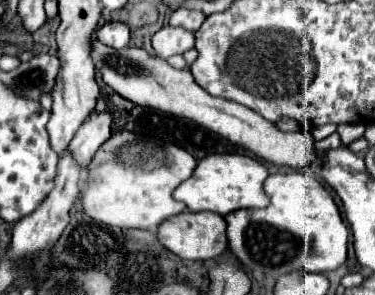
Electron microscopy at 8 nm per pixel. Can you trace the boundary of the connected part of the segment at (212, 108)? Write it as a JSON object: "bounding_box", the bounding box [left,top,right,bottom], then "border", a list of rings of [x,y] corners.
{"bounding_box":[91,38,319,168],"border":[[[97,38],[93,40],[91,56],[93,56],[97,70],[103,74],[103,80],[115,92],[119,92],[125,100],[129,100],[133,104],[161,110],[161,112],[167,112],[173,116],[189,118],[189,120],[205,126],[207,130],[219,134],[221,138],[225,138],[237,146],[243,146],[245,150],[253,152],[255,156],[259,156],[271,164],[277,164],[277,166],[307,168],[307,166],[319,164],[319,152],[315,148],[315,140],[311,134],[281,132],[275,124],[263,120],[263,116],[259,116],[251,108],[237,104],[233,100],[227,100],[227,98],[211,96],[193,80],[193,74],[189,68],[171,70],[167,60],[163,60],[159,56],[151,56],[143,48],[115,50],[115,48],[107,48]]]}

